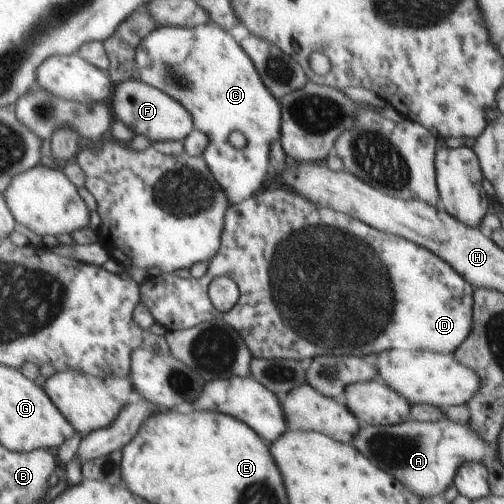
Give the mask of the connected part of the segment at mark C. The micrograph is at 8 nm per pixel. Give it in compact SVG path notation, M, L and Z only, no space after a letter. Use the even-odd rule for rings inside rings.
M209 20L196 27L157 27L136 46L134 68L134 77L170 95L190 112L193 128L205 134L209 140L202 158L214 174L218 188L223 188L230 205L253 196L267 176L269 146L279 140L282 134L282 106L269 94L240 45L222 27ZM235 131L245 138L244 146L239 149L231 146L227 140L229 134Z

